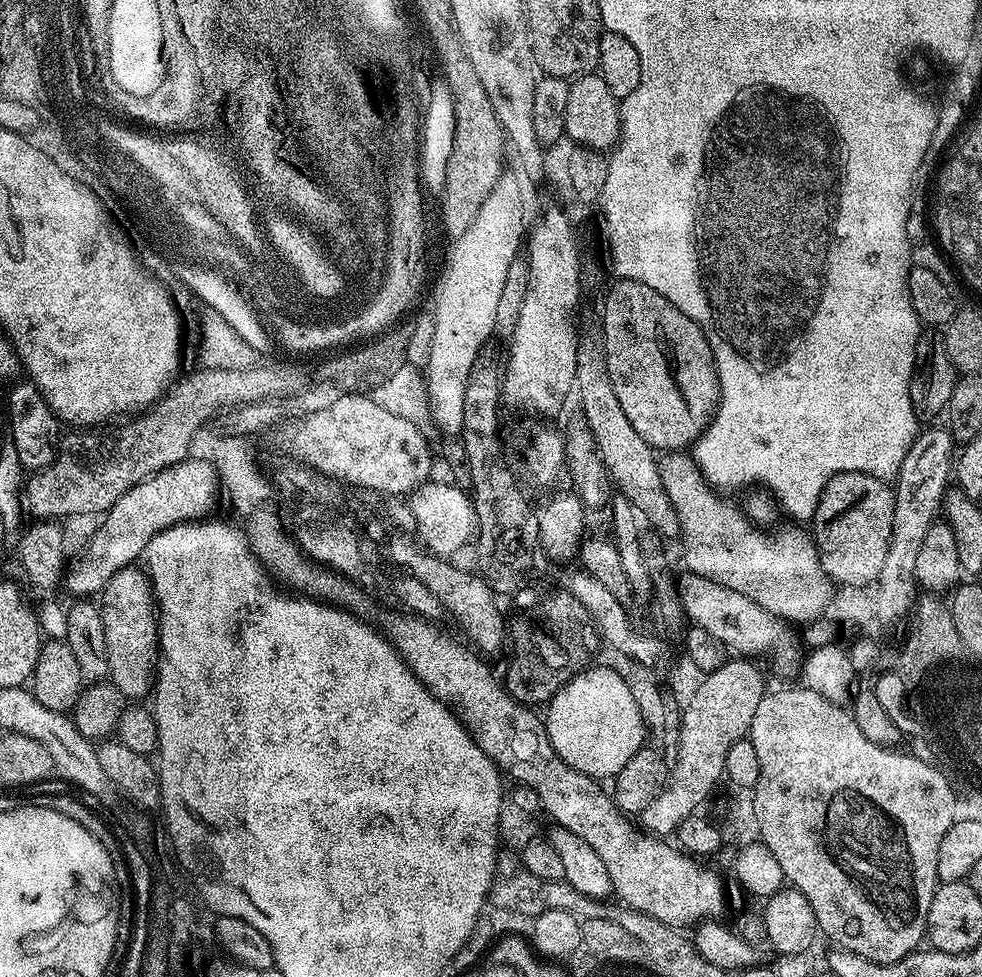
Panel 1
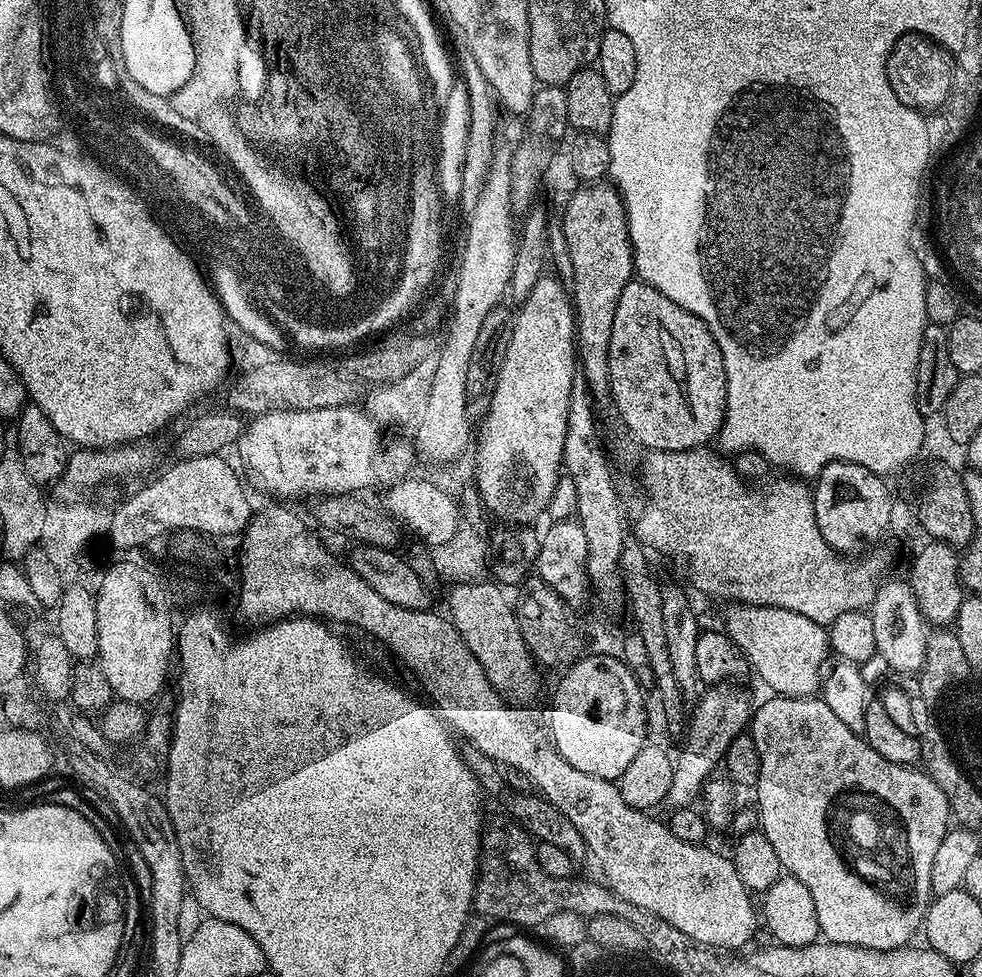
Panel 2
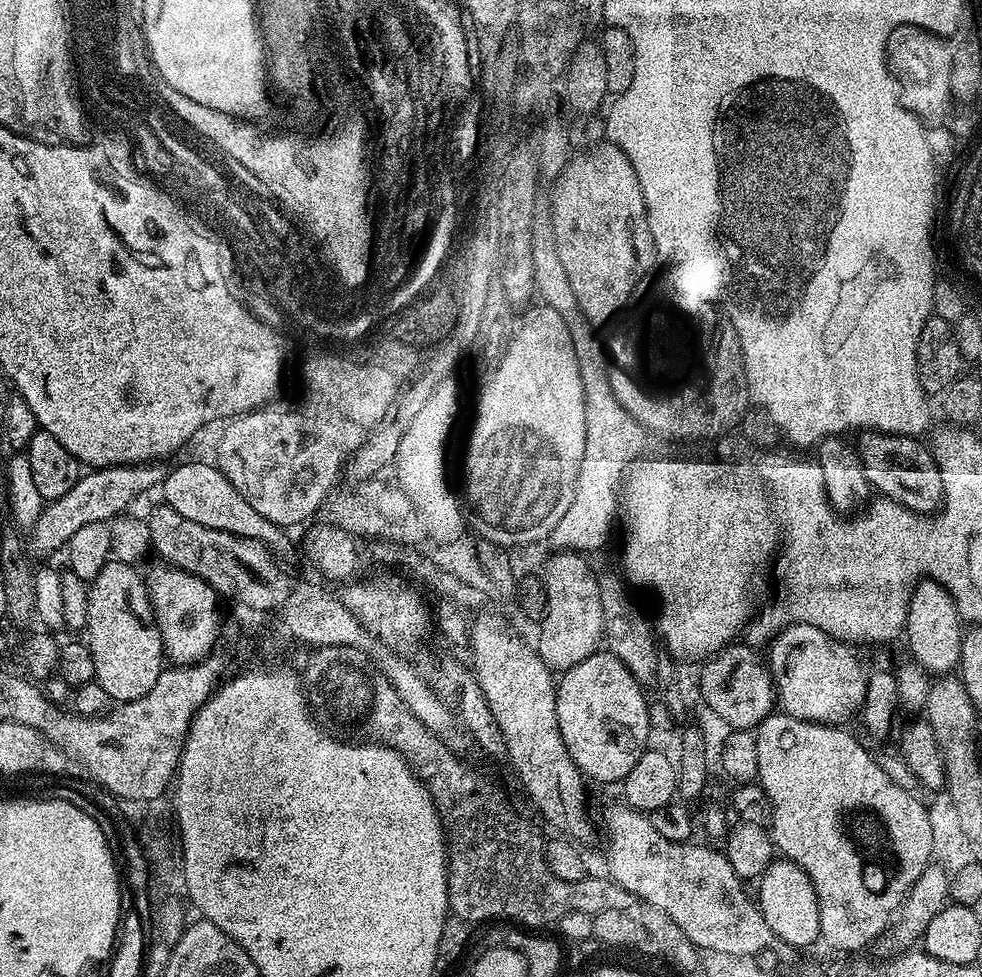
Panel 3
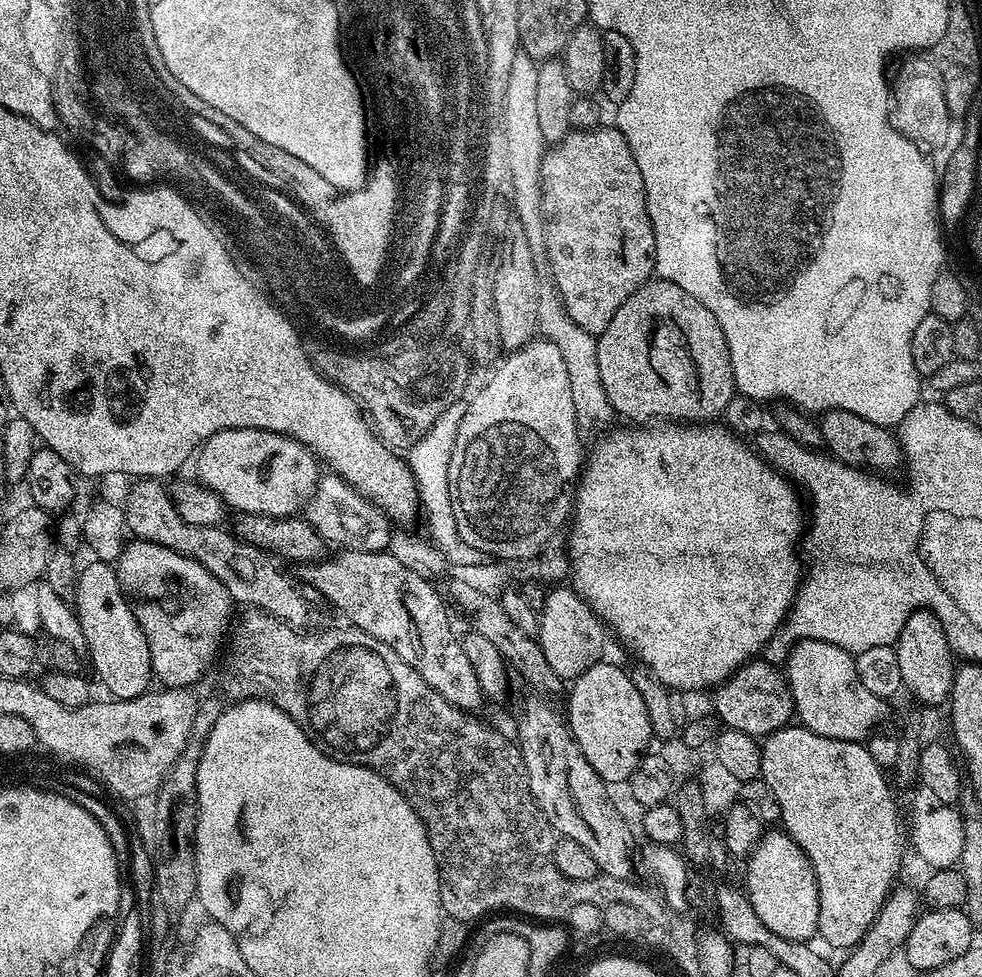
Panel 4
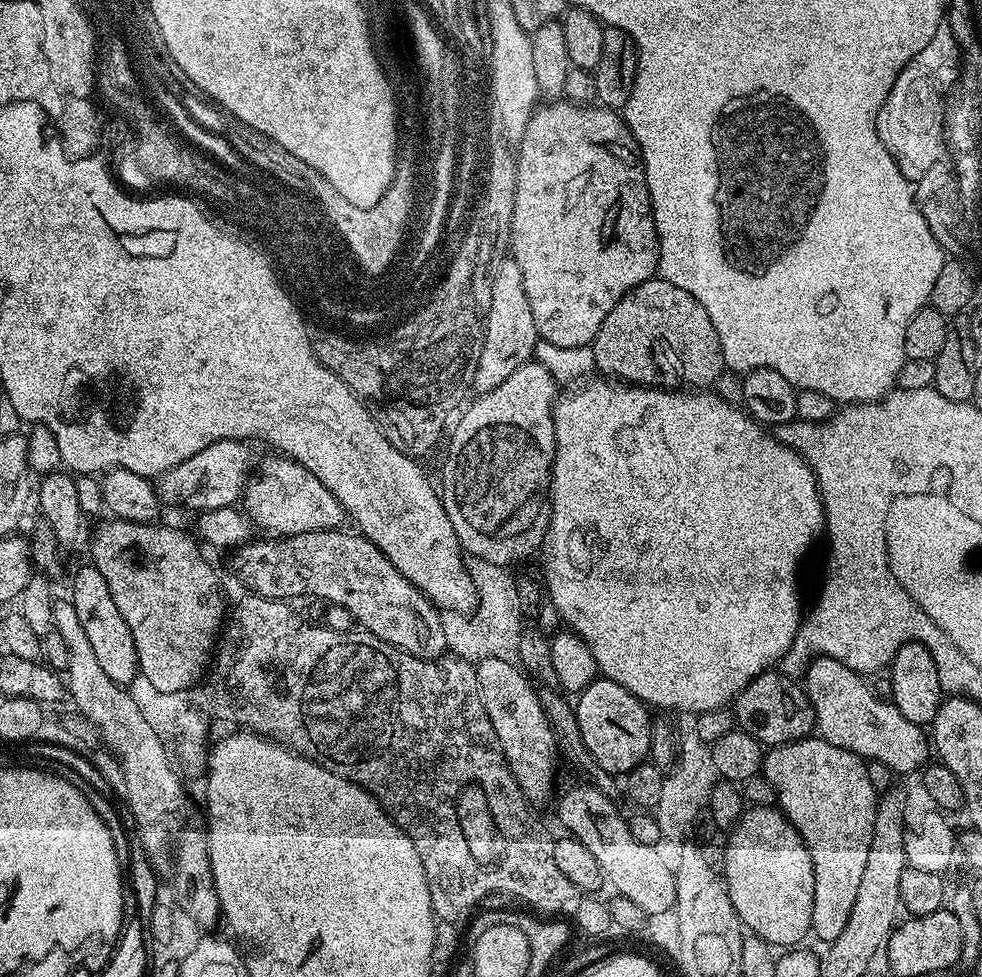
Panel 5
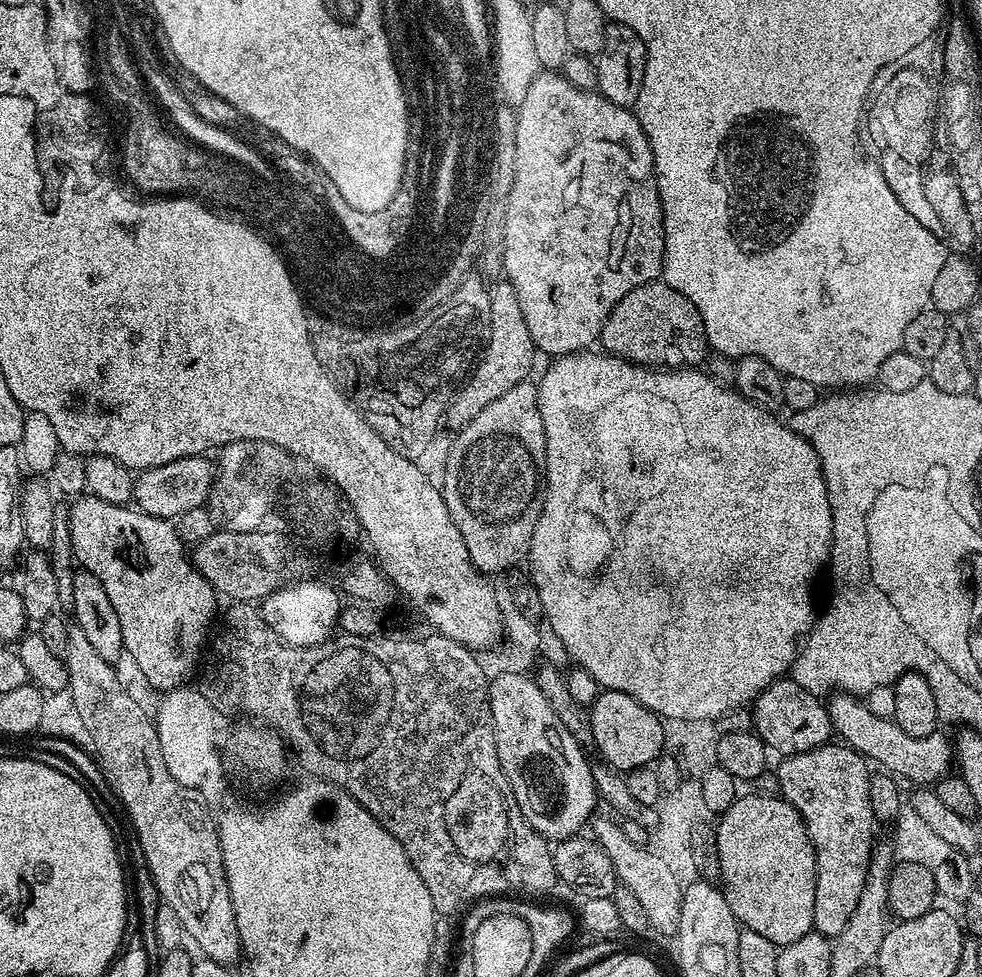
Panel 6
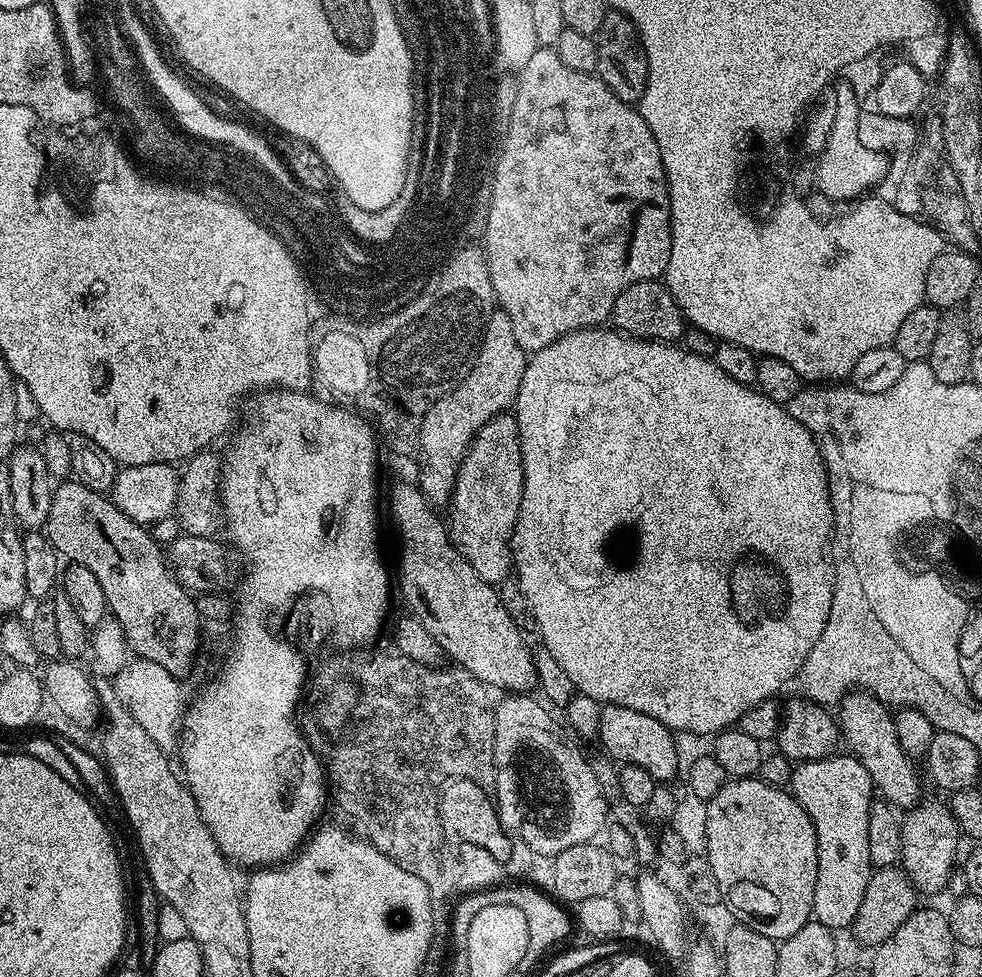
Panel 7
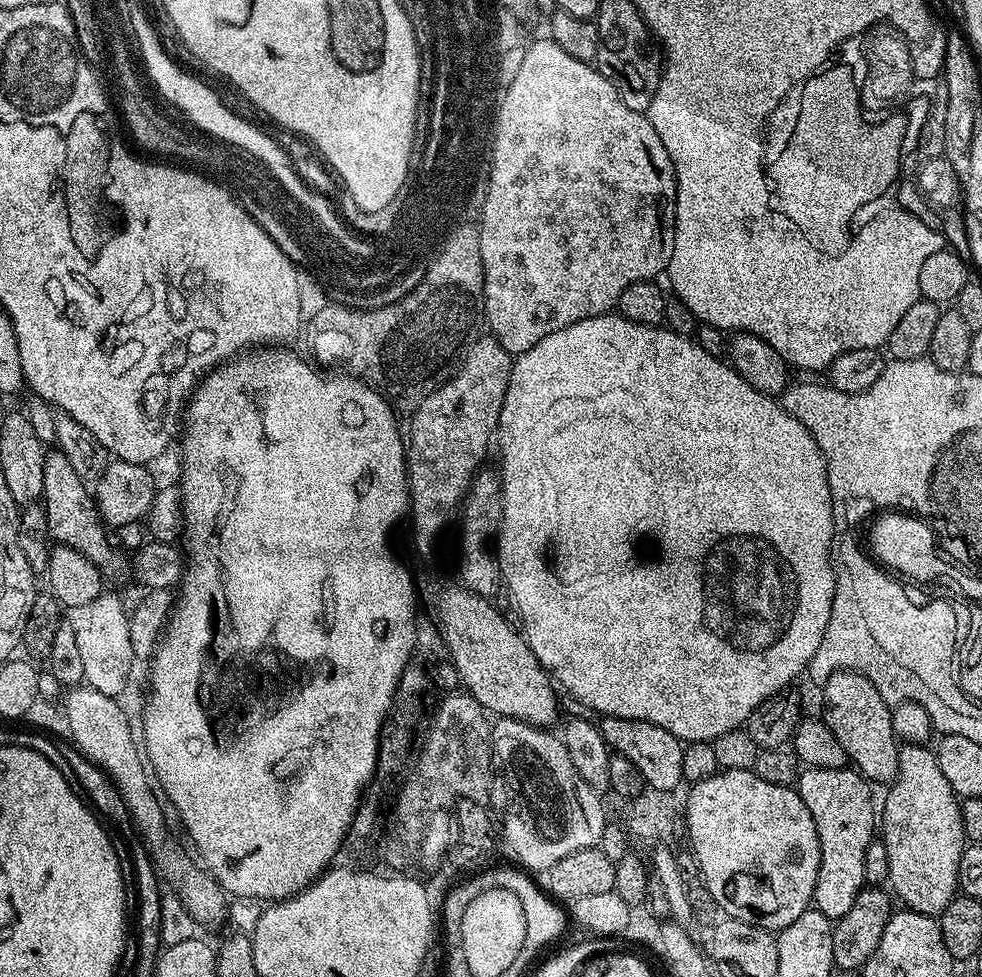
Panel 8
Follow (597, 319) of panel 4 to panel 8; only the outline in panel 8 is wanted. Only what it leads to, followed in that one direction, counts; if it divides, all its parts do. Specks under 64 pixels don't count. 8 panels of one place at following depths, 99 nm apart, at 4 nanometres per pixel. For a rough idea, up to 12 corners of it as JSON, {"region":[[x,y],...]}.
{"region":[[527,45],[480,218],[505,350],[674,254],[676,177],[589,61]]}

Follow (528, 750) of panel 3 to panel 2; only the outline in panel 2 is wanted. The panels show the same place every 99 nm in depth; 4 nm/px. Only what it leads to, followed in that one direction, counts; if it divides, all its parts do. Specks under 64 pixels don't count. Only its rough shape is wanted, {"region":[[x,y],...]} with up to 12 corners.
{"region":[[494,586],[448,596],[494,690],[534,699],[538,665]]}

